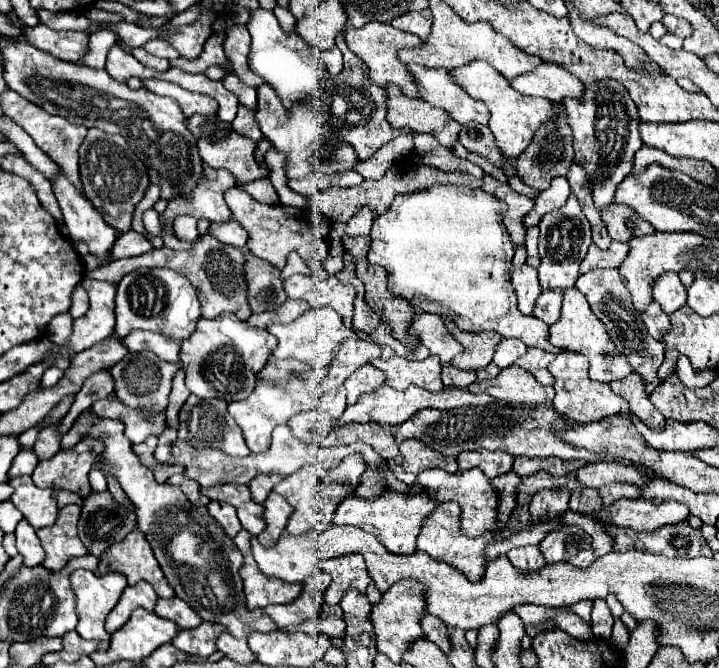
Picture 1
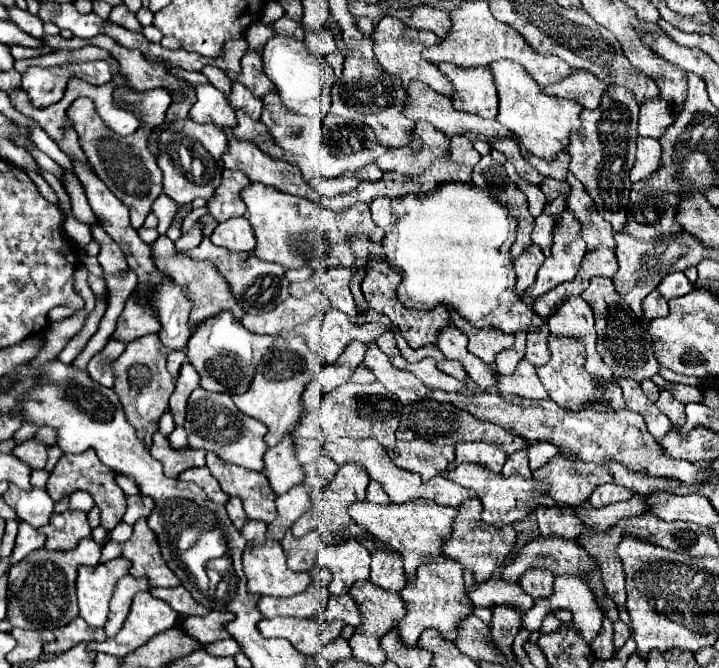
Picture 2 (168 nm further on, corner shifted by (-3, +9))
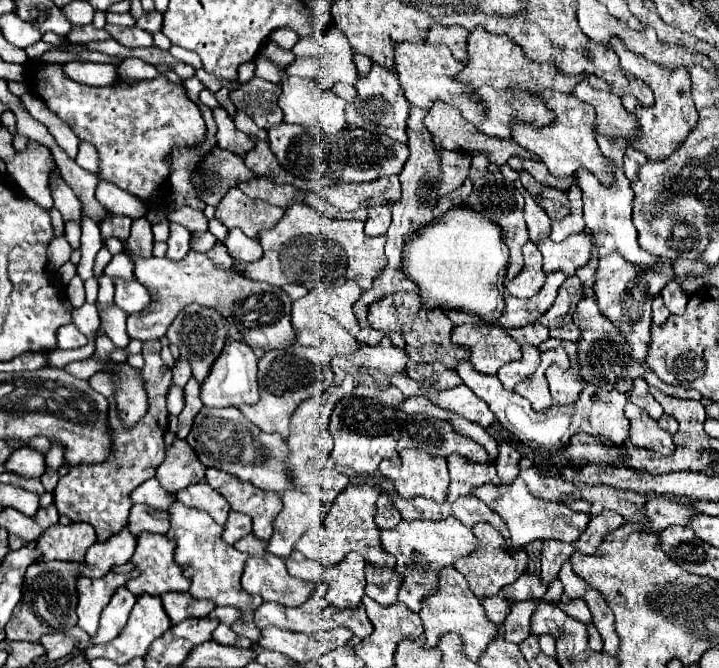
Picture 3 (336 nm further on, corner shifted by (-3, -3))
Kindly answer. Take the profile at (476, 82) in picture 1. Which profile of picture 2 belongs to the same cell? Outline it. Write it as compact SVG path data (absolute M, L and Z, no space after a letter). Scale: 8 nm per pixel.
M509 60L493 62L491 72L495 76L495 84L499 92L497 120L509 130L513 130L519 136L519 144L525 146L529 152L545 160L555 160L557 154L569 146L569 136L581 130L579 116L583 112L583 106L575 100L545 94L543 88L517 62L509 62Z

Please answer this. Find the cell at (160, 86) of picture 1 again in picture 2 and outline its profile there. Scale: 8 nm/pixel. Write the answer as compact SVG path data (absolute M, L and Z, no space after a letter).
M211 84L195 86L197 102L191 108L191 120L199 124L215 124L219 128L235 128L237 116L229 106L225 94Z

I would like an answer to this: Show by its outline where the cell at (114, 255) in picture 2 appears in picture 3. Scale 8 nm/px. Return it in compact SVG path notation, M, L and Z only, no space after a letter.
M113 278L113 284L115 284L115 304L123 312L135 314L135 312L141 312L149 304L149 292L137 280Z

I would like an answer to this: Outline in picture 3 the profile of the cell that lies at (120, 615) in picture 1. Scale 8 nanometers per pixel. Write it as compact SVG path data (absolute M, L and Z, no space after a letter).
M121 586L113 594L111 602L107 604L107 608L101 612L101 624L99 624L97 636L93 636L89 640L89 644L107 644L113 638L117 638L119 632L127 624L127 618L129 618L131 608L135 606L135 600L137 600L137 596L131 594L125 586Z

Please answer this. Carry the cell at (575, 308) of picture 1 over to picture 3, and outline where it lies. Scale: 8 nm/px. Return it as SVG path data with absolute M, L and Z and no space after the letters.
M569 322L561 328L553 328L551 330L551 336L553 338L563 338L563 340L571 340L571 342L577 342L579 336L581 336L581 328L575 326L575 322Z

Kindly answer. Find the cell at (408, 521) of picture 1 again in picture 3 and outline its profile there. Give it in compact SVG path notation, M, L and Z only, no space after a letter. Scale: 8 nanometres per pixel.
M445 518L437 522L401 520L395 528L381 530L381 542L383 542L383 550L397 558L395 570L405 576L405 582L401 584L399 590L399 602L403 602L413 612L419 612L421 600L429 592L433 592L433 588L437 588L437 572L445 566L451 566L457 558L467 556L473 548L477 548L477 538L457 518Z

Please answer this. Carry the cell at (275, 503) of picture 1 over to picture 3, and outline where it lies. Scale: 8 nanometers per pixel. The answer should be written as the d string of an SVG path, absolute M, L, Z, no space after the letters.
M301 490L283 492L283 510L273 522L273 536L267 550L279 558L287 558L293 544L309 530L317 528L325 520L325 504Z

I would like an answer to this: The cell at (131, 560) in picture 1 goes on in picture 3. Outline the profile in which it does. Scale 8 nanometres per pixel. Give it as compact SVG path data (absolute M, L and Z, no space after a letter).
M151 532L139 534L137 536L137 548L135 548L135 554L131 558L131 564L133 564L133 568L139 570L139 576L131 578L125 584L127 590L131 590L135 596L141 596L141 594L161 596L165 592L187 592L189 586L191 586L191 582L183 576L181 568L175 564L173 550L175 550L175 542L169 540L167 536L151 534Z

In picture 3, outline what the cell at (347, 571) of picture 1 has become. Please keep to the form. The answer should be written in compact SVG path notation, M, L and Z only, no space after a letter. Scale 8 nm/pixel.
M349 552L337 566L323 568L317 578L329 586L327 598L335 608L357 608L365 596L365 560L357 552Z

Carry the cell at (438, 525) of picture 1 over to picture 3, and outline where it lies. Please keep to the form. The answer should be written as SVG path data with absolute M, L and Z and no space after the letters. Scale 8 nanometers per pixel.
M477 522L473 526L473 534L479 540L479 546L469 556L459 558L453 566L465 576L465 580L469 582L471 592L477 598L483 598L483 596L487 598L487 596L497 594L503 586L513 584L513 580L517 580L517 576L521 576L525 572L527 554L525 554L525 550L509 550L505 546L505 538L485 522Z

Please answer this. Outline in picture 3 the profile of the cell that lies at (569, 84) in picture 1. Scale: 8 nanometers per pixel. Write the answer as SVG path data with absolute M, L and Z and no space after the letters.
M585 80L575 86L573 96L577 96L579 100L595 108L597 132L603 132L605 136L611 136L611 138L621 136L625 140L635 136L637 120L625 112L619 96L613 96L611 92L605 92L605 90L593 90L589 84L585 84Z

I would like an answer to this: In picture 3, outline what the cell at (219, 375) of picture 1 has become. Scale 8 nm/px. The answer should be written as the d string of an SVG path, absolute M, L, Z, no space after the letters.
M229 338L215 358L207 378L201 382L201 400L209 408L225 408L225 406L241 406L255 404L259 400L257 390L257 354L245 342L237 342Z

